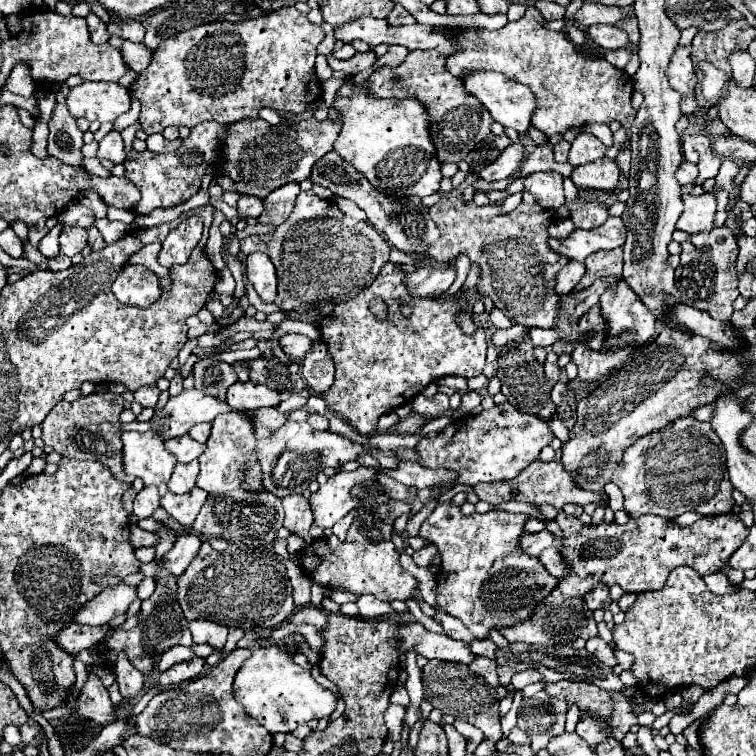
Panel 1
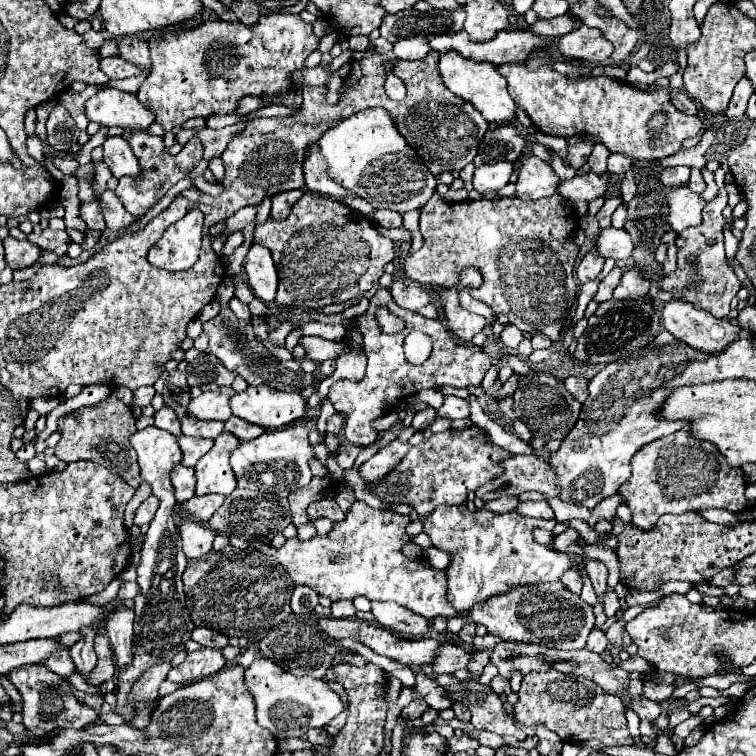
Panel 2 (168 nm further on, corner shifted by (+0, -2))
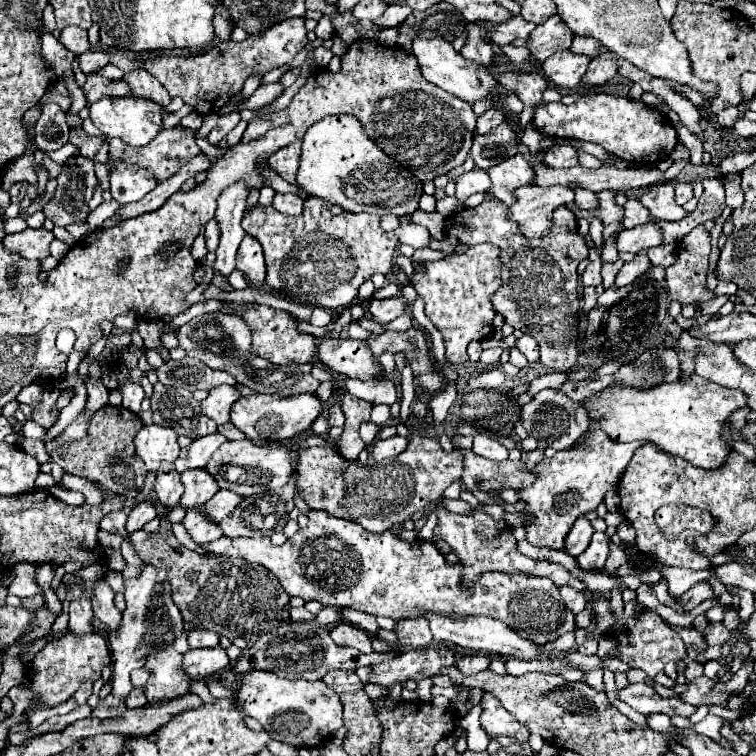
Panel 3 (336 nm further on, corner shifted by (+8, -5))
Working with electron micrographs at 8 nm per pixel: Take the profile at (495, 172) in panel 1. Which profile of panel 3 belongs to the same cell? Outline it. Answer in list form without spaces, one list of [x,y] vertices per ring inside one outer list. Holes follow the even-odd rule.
[[[471,170],[465,172],[457,182],[455,182],[455,198],[457,200],[467,200],[475,192],[485,192],[489,188],[489,176],[485,170]]]

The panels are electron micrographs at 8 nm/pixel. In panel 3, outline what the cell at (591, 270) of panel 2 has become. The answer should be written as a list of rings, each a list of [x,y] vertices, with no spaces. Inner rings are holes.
[[[595,260],[595,262],[589,262],[587,270],[583,272],[583,286],[599,286],[601,284],[601,260]]]

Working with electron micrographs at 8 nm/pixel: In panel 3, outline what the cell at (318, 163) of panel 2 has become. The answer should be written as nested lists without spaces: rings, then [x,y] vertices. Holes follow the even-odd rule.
[[[301,140],[277,150],[273,156],[269,156],[269,164],[271,168],[285,178],[289,184],[295,184],[295,172],[297,172],[297,164],[299,164],[299,152],[301,152]]]

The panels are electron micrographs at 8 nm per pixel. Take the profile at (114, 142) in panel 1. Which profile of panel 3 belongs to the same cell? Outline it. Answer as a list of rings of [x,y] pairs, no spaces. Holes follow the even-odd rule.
[[[109,164],[109,180],[111,194],[119,204],[137,202],[157,186],[153,172],[133,164]]]

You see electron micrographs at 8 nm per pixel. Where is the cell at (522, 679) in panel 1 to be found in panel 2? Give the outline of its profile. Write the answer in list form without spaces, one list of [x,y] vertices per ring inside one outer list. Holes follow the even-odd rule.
[[[559,671],[545,673],[527,673],[521,681],[519,703],[515,705],[515,717],[523,725],[543,723],[567,743],[583,739],[599,739],[603,745],[633,745],[633,739],[627,731],[625,705],[605,693],[599,685],[585,677],[565,675]]]

